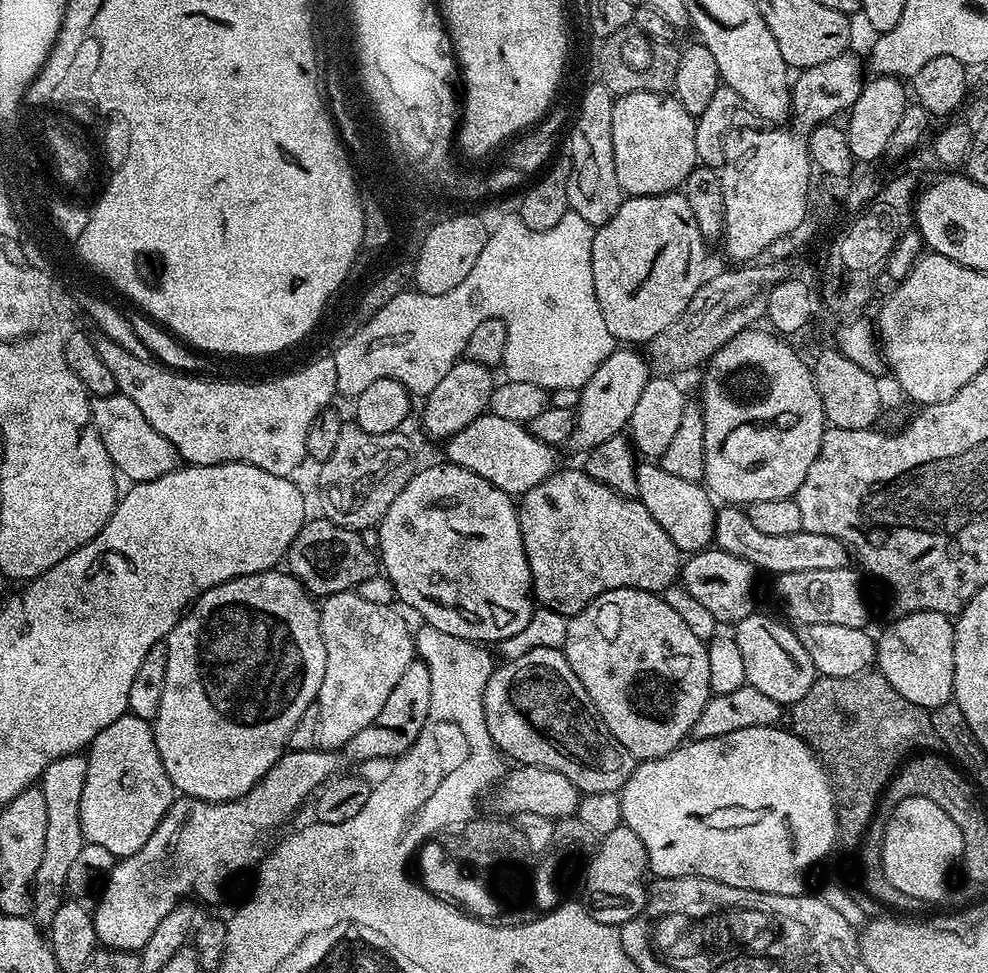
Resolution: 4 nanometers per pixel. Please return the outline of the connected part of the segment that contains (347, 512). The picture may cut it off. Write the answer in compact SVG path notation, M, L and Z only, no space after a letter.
M354 422L344 423L334 454L319 465L323 519L361 534L379 525L386 510L390 510L390 502L402 494L406 482L418 471L416 448L404 434L400 430L390 434L366 434L366 430Z

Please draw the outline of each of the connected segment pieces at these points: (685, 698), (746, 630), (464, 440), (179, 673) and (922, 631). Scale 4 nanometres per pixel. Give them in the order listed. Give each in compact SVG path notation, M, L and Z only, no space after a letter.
M619 588L594 598L594 602L590 602L581 612L577 612L575 616L569 619L562 651L566 662L570 662L570 670L574 670L578 682L582 682L586 694L590 694L590 702L594 702L600 715L600 721L608 727L610 734L614 734L614 738L618 738L618 742L622 742L622 746L626 746L628 753L637 762L657 760L685 743L689 739L694 722L698 722L698 716L702 714L708 697L712 695L707 643L700 640L698 634L692 633L686 627L686 622L682 622L682 617L675 610L670 610L670 606L665 602L663 595L655 592L647 592L637 588Z
M754 610L734 625L734 635L744 659L747 684L754 686L754 690L761 694L774 698L774 702L781 706L791 706L806 698L810 686L814 686L818 679L818 673L814 662L810 662L810 654L806 654L806 646L802 646L798 638L796 628L780 620Z
M491 414L479 416L477 420L470 422L470 426L449 436L443 448L448 455L445 456L447 463L470 470L478 474L478 478L486 478L486 482L498 486L498 490L513 498L534 490L534 486L538 486L558 468L557 449L553 445L538 442L538 438L534 438L534 434L525 425Z
M284 570L239 576L203 592L174 626L166 643L168 646L166 686L162 686L162 706L158 706L158 714L155 720L151 721L151 725L154 742L162 758L162 766L166 766L166 774L170 778L173 789L180 796L192 796L196 800L215 804L245 796L280 761L288 748L290 730L298 726L298 718L302 718L302 714L306 714L306 710L316 703L316 695L320 692L322 678L326 674L326 646L322 642L317 601L295 576Z
M906 612L875 641L875 667L880 675L914 706L933 710L953 699L954 638L953 621L940 612Z

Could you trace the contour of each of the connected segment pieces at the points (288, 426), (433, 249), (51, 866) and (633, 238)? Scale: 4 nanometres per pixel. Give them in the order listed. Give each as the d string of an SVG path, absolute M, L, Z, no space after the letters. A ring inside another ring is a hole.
M93 331L91 338L94 350L98 350L98 358L102 358L110 374L114 374L117 393L130 398L130 402L142 410L142 418L146 418L166 442L176 447L177 457L185 465L249 464L258 466L258 470L266 470L266 474L291 477L292 471L308 460L306 433L310 431L310 422L314 422L320 412L314 412L314 402L310 402L310 398L298 398L298 376L260 387L205 384L202 375L185 374L165 367L155 359L135 357L102 331Z
M461 214L436 220L424 236L420 251L414 259L414 284L426 294L446 294L446 290L454 290L470 270L474 270L474 262L478 262L478 254L482 254L482 246L486 246L489 225L484 225L476 216Z
M87 755L63 756L52 760L38 781L42 798L46 800L46 844L42 862L38 862L36 881L32 884L31 919L40 926L48 926L60 904L66 900L66 870L70 870L70 862L74 862L75 855L86 842L78 818L78 806L82 804L87 765Z
M679 191L658 194L657 196L628 196L621 199L618 206L618 214L614 214L614 218L610 218L610 222L599 225L592 234L594 294L598 294L598 306L602 306L602 318L606 318L606 330L610 330L610 334L616 341L623 342L628 346L640 346L636 344L647 345L650 340L661 334L666 326L670 326L682 314L686 306L689 306L694 292L702 286L706 279L706 271L704 272L704 247L706 247L706 241L704 235L698 230L698 222L694 222L694 214L690 210L690 202L686 202L686 198Z

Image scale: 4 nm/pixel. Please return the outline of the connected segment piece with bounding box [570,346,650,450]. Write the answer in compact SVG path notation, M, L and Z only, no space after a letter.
M628 346L617 347L580 389L581 400L575 410L576 428L572 431L571 447L591 450L627 429L630 414L634 414L634 406L650 379L649 361L636 352L639 351Z

